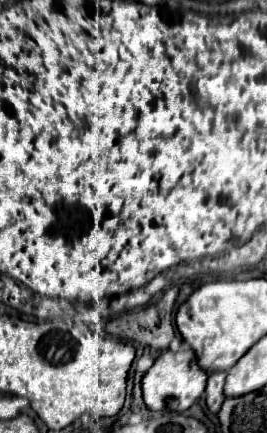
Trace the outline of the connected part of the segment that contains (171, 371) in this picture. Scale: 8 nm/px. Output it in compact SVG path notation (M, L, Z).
M166 350L166 352L162 352L142 378L144 402L150 410L184 412L200 398L204 388L206 388L206 372L198 366L196 354L192 350L180 350L180 352Z

